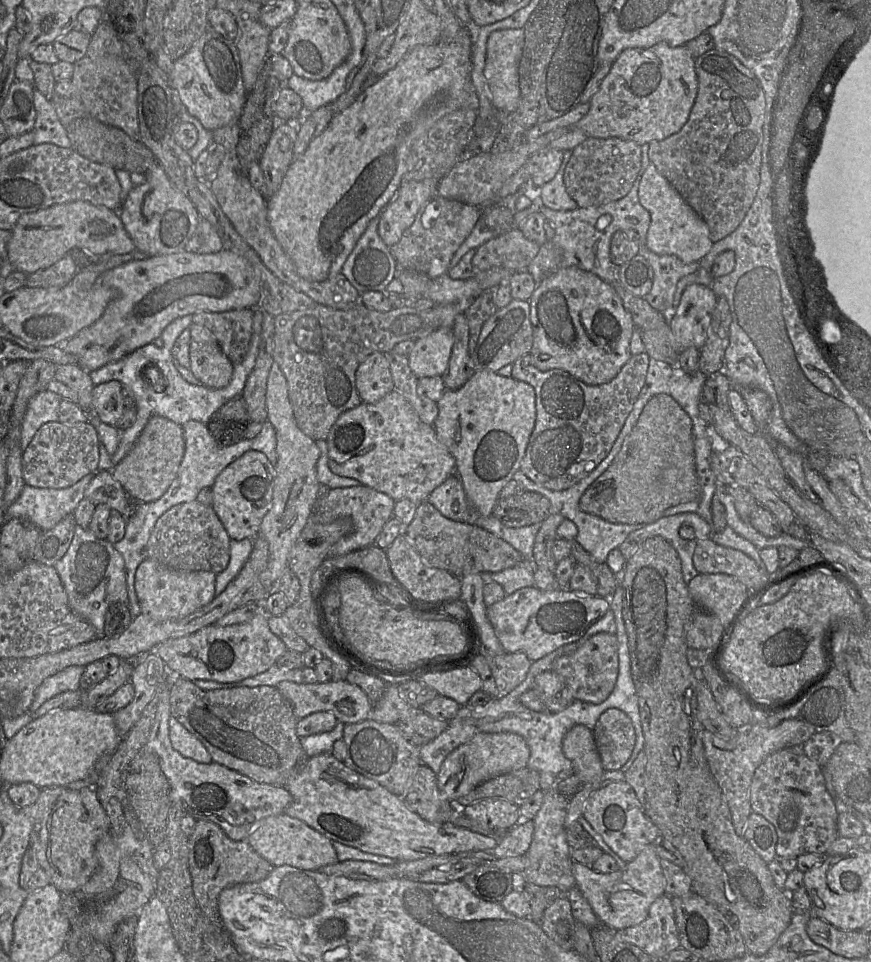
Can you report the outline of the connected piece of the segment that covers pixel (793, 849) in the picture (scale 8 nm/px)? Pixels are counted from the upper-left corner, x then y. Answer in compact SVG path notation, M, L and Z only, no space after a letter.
M786 747L770 754L755 770L750 786L752 812L768 820L777 832L776 855L778 859L797 858L806 853L825 855L839 836L837 819L839 807L828 793L822 767L807 757L799 747Z

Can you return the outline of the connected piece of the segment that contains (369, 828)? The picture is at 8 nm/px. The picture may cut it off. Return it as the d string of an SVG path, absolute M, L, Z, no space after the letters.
M332 752L309 757L303 765L292 772L285 788L292 795L292 802L285 809L284 814L300 819L331 841L366 853L400 861L413 861L444 854L492 852L498 844L499 838L482 835L452 823L433 824L425 821L408 808L403 797L389 792L378 782L349 768L343 761L335 758Z

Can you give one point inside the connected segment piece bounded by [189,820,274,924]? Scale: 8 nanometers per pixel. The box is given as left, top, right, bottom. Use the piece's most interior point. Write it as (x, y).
(216, 862)

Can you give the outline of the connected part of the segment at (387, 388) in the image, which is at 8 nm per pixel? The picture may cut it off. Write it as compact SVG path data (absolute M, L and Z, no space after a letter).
M373 352L361 362L356 371L356 388L362 402L369 404L395 389L385 353Z

